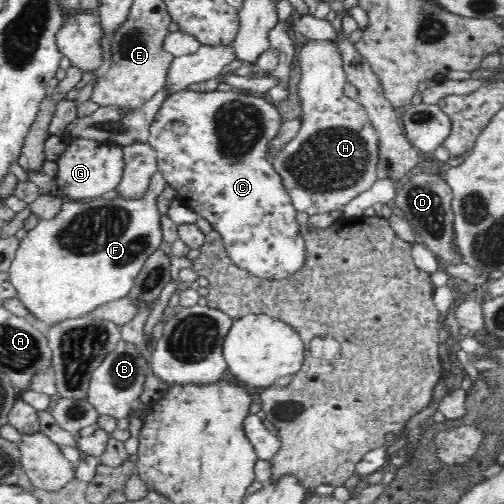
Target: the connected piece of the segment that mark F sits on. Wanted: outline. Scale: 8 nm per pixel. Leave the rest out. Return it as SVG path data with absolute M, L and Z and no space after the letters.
M156 170L150 177L146 195L140 200L108 199L100 196L90 202L65 201L58 216L51 219L38 218L38 224L26 231L24 238L20 238L7 266L15 298L22 302L35 326L45 331L64 320L92 314L104 303L130 292L133 280L144 261L161 245L162 230L156 198L167 185L166 179Z

